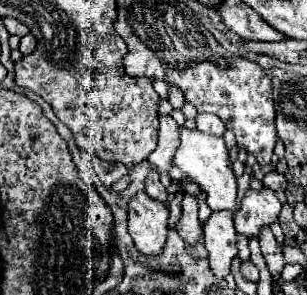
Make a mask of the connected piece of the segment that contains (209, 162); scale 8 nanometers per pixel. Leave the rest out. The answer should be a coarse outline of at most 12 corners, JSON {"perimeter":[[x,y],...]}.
{"perimeter":[[180,128],[174,164],[208,194],[238,210],[238,184],[222,136]]}

